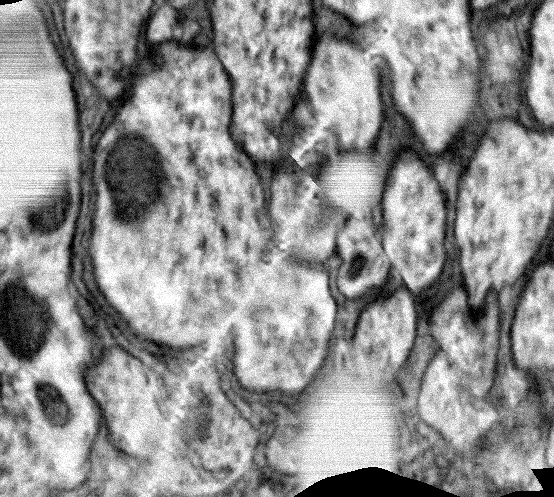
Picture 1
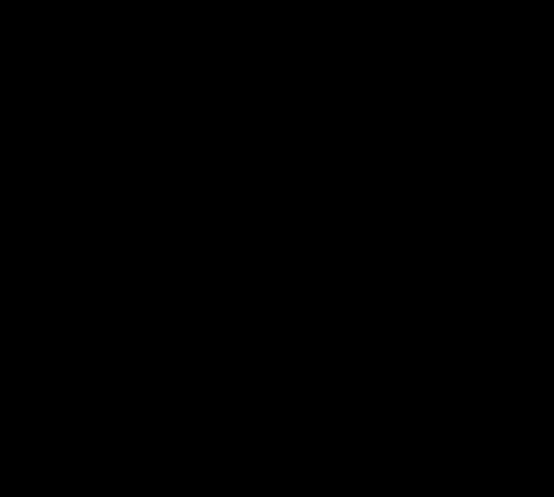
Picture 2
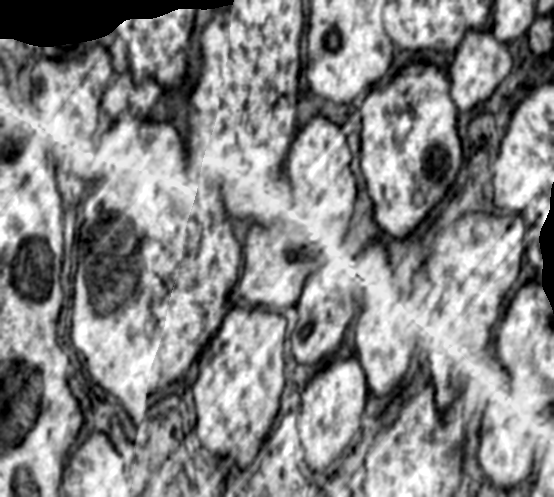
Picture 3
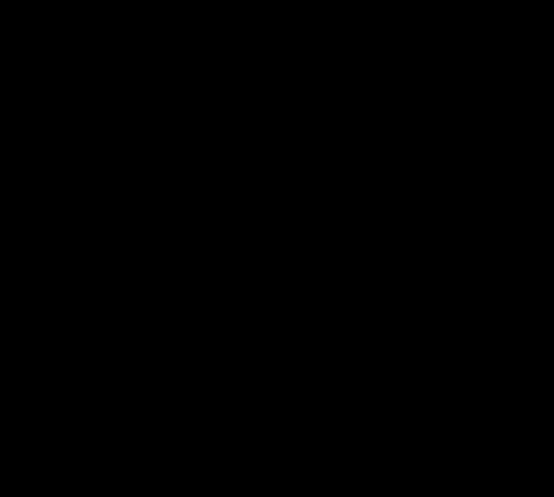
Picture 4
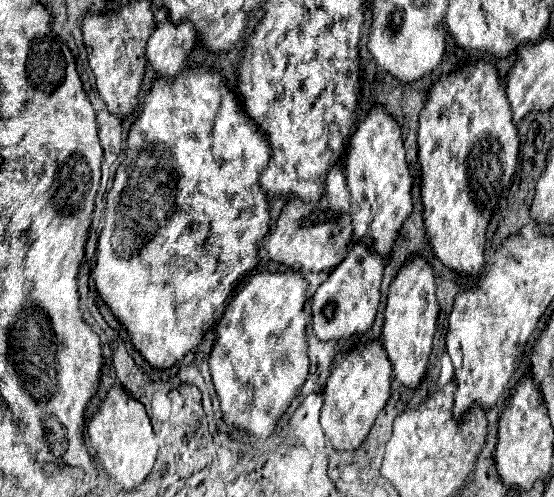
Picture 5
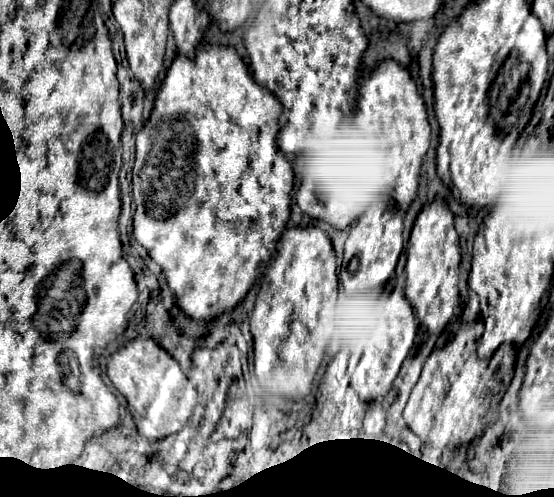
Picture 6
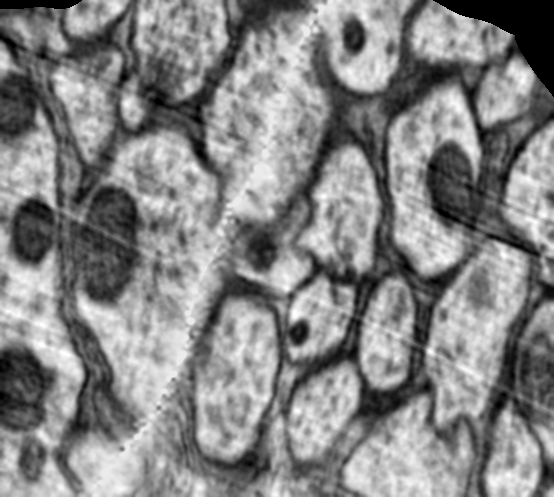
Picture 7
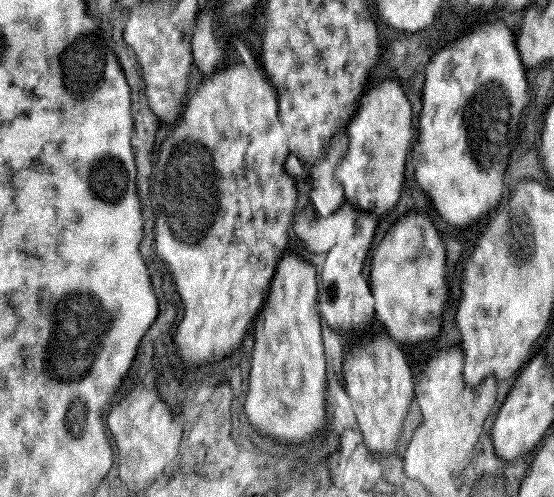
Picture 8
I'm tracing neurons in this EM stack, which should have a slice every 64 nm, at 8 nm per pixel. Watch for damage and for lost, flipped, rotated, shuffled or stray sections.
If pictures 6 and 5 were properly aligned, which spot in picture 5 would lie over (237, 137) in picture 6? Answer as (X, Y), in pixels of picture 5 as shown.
(221, 177)

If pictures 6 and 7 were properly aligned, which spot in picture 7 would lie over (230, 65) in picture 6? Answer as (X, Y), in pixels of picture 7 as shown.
(179, 139)

